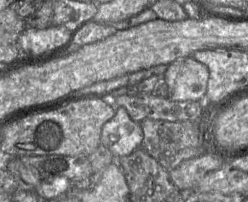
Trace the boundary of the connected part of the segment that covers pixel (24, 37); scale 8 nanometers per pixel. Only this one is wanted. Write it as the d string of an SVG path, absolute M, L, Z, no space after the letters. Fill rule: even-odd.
M55 25L45 29L25 27L18 38L19 50L26 56L51 53L67 44L69 32L67 28Z

